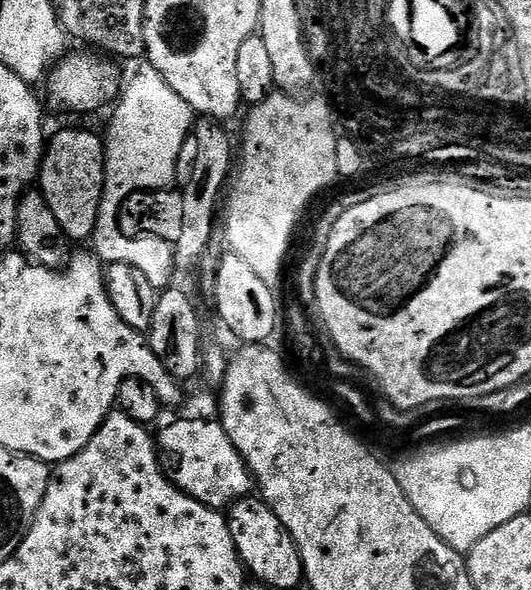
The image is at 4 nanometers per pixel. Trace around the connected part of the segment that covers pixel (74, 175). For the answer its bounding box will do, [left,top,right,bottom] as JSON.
[37,128,106,241]

